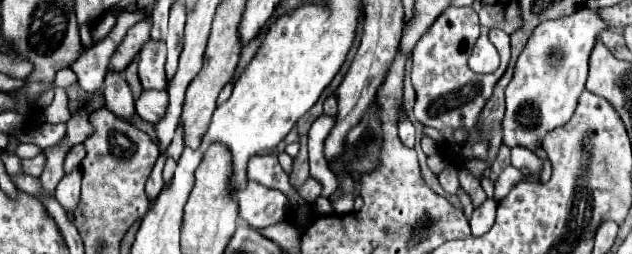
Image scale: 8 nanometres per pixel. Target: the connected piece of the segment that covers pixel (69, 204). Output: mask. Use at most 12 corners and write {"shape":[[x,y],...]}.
{"shape":[[81,168],[65,174],[55,198],[65,210],[79,204]]}

